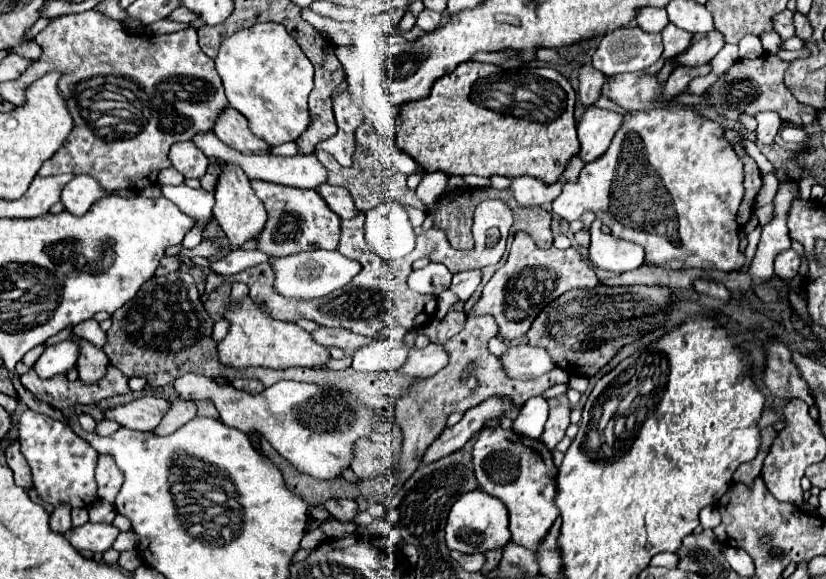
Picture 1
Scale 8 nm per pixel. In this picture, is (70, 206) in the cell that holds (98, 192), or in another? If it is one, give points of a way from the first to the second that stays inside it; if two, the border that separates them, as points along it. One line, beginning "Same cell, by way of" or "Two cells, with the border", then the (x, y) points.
Same cell, by way of (73, 207)

